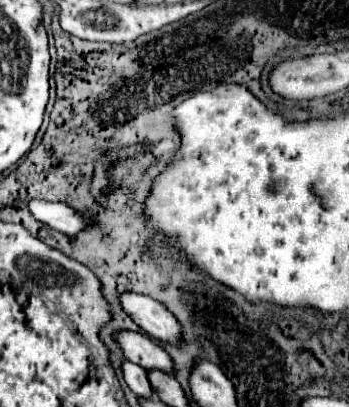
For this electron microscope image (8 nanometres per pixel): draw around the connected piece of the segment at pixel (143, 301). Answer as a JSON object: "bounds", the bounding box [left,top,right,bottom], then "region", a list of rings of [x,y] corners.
{"bounds":[119,293,181,343],"region":[[[119,293],[119,303],[123,311],[151,337],[177,343],[181,327],[163,303],[139,293]]]}

